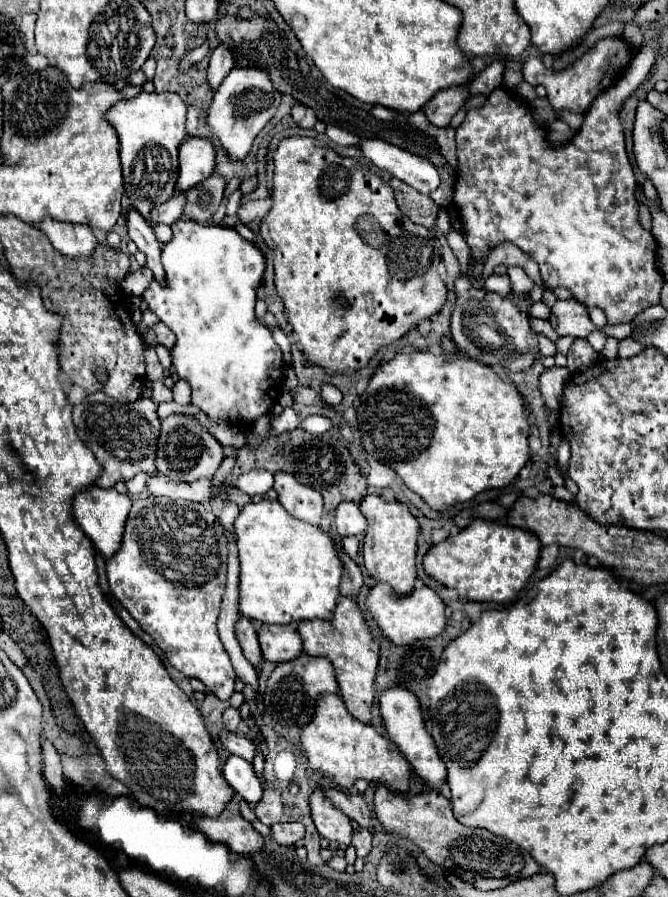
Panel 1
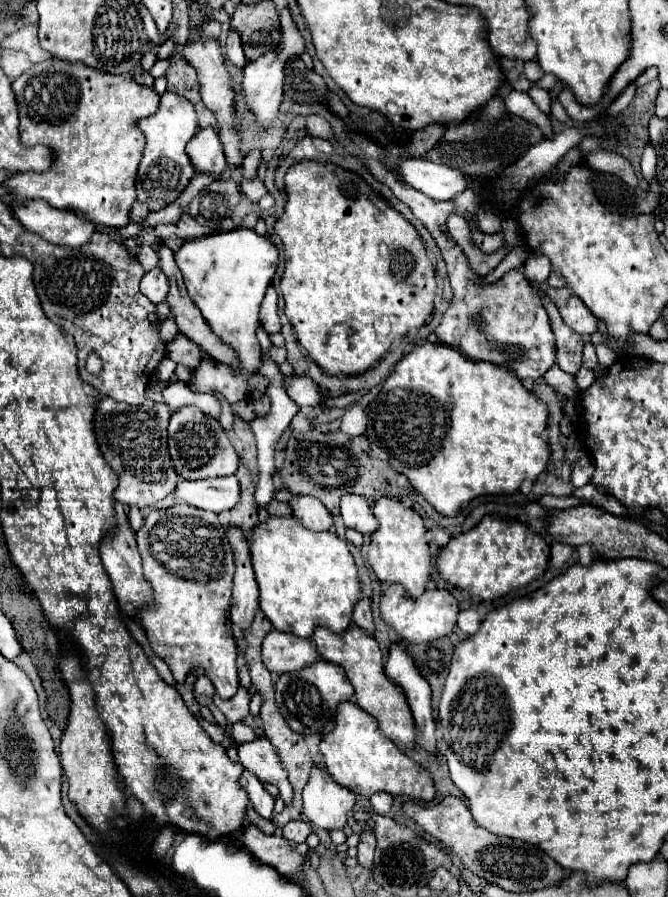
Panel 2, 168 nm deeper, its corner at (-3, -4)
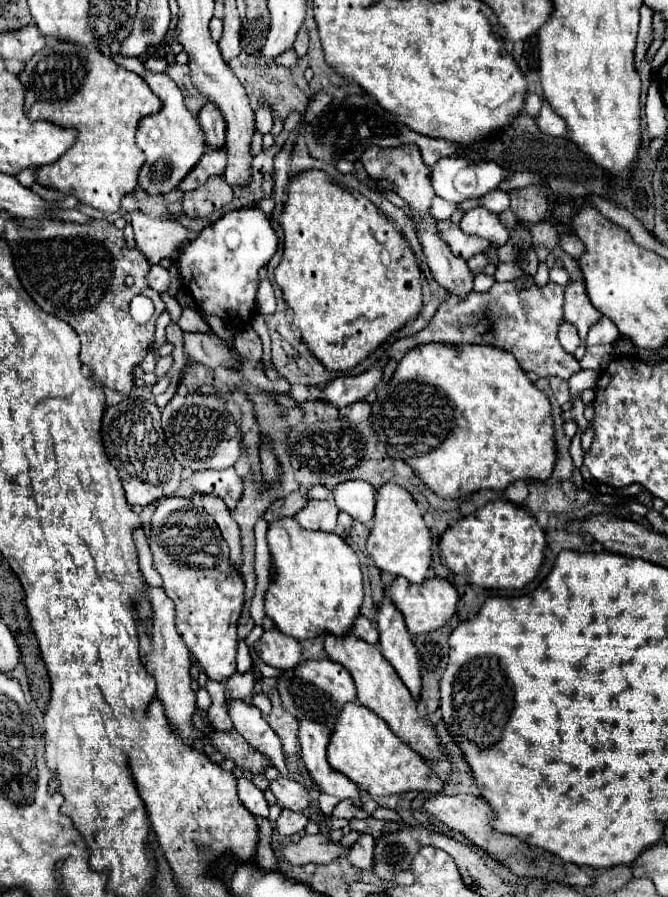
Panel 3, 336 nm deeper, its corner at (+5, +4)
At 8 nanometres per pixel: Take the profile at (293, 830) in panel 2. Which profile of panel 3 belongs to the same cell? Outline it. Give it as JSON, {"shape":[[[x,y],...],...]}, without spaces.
{"shape":[[[281,810],[281,816],[277,818],[277,822],[275,822],[275,826],[277,826],[277,830],[279,830],[279,834],[281,836],[291,836],[291,834],[297,834],[297,832],[301,832],[305,826],[307,826],[307,822],[309,822],[309,818],[305,816],[305,814],[297,814],[297,812],[293,812],[293,810]]]}

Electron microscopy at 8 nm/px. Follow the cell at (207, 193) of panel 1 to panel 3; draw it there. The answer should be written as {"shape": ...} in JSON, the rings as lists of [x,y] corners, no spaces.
{"shape":[[[223,176],[209,178],[201,188],[183,194],[183,212],[191,218],[211,216],[233,200],[233,188]]]}

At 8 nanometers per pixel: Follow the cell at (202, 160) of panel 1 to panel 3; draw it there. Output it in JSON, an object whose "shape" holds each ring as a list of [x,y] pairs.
{"shape":[[[207,102],[199,116],[197,116],[199,124],[201,124],[201,130],[205,134],[205,144],[207,148],[211,150],[221,150],[223,144],[225,144],[225,122],[223,122],[223,116],[221,112],[217,110],[217,106],[213,106],[211,102]]]}

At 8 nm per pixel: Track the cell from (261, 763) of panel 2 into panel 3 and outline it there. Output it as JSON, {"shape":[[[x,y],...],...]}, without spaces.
{"shape":[[[277,776],[273,782],[271,782],[271,792],[275,794],[277,798],[277,804],[281,808],[289,808],[293,812],[301,812],[301,814],[307,814],[309,816],[309,794],[305,792],[305,788],[287,778],[287,776]]]}

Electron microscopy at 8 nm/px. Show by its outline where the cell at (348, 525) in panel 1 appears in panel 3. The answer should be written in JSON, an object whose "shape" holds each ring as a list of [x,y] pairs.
{"shape":[[[353,480],[353,482],[341,482],[333,490],[335,506],[341,512],[347,512],[353,520],[367,524],[373,520],[375,510],[375,488],[365,480]]]}

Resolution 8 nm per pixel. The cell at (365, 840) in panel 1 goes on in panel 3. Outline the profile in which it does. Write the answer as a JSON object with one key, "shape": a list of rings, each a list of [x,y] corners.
{"shape":[[[359,834],[359,838],[355,840],[355,844],[349,848],[349,854],[347,858],[351,860],[351,864],[355,868],[361,868],[361,870],[369,870],[373,866],[373,836],[369,834]]]}

